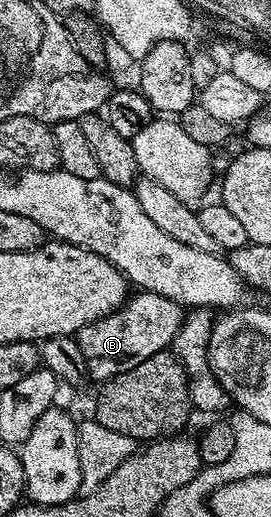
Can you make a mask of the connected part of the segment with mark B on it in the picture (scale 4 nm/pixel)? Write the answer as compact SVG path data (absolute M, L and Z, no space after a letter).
M135 291L115 312L77 332L76 339L89 379L101 382L116 374L124 374L124 370L140 366L144 358L152 358L152 354L167 351L174 343L183 315L182 305L155 292Z

